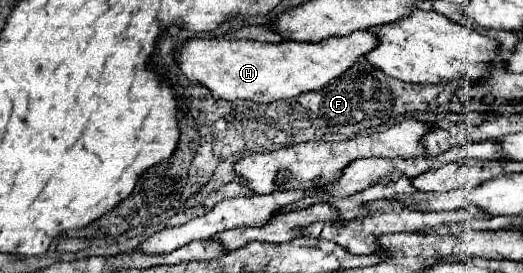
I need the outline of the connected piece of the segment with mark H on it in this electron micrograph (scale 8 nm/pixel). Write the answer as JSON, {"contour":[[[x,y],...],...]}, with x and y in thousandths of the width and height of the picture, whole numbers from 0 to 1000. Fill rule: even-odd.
{"contour":[[[677,114],[662,136],[635,136],[612,158],[493,158],[478,143],[363,143],[344,179],[344,253],[371,297],[398,319],[413,355],[447,370],[478,363],[489,377],[520,377],[558,363],[574,341],[608,333],[635,289],[685,238],[715,172],[723,136],[711,114]]]}

